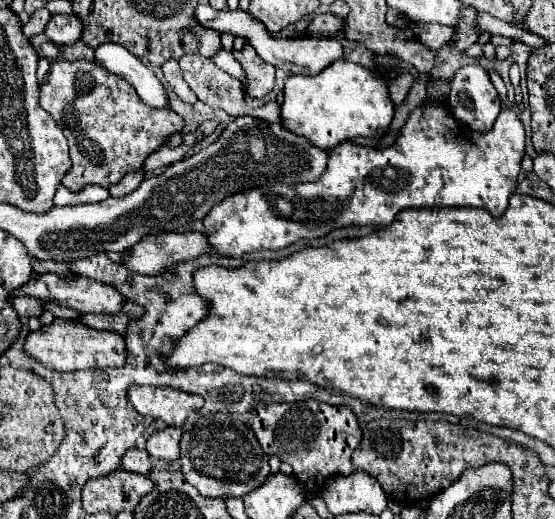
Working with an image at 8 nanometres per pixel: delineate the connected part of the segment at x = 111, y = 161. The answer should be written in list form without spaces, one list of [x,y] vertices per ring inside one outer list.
[[[54,60],[50,64],[46,80],[40,88],[40,106],[56,120],[56,124],[62,128],[64,136],[68,138],[72,170],[64,176],[62,184],[72,192],[80,192],[88,184],[98,184],[104,188],[118,184],[128,172],[140,170],[144,160],[156,148],[160,148],[168,136],[182,132],[182,118],[174,110],[148,108],[140,100],[140,96],[136,94],[132,84],[128,84],[124,78],[108,72],[104,66],[100,66],[94,60],[74,60],[74,62]]]

